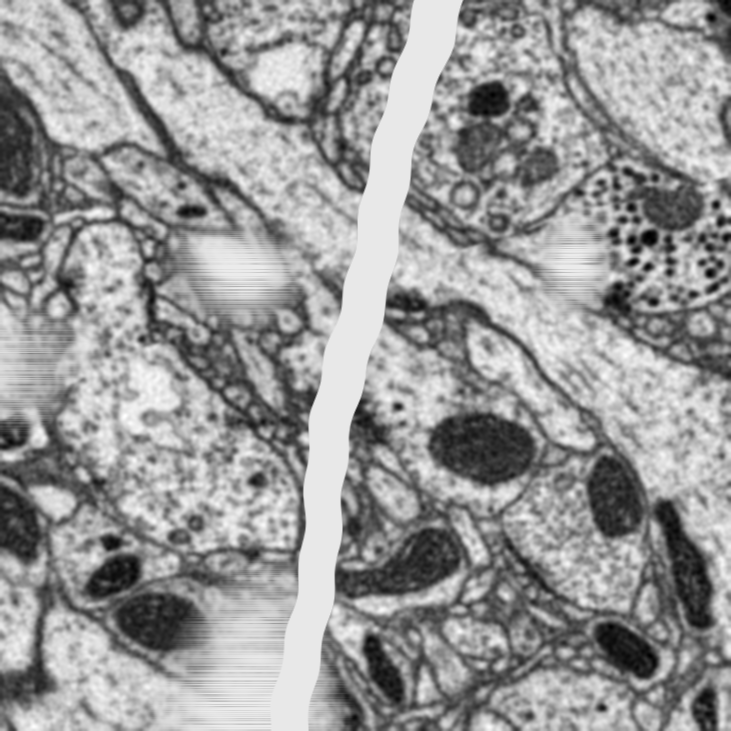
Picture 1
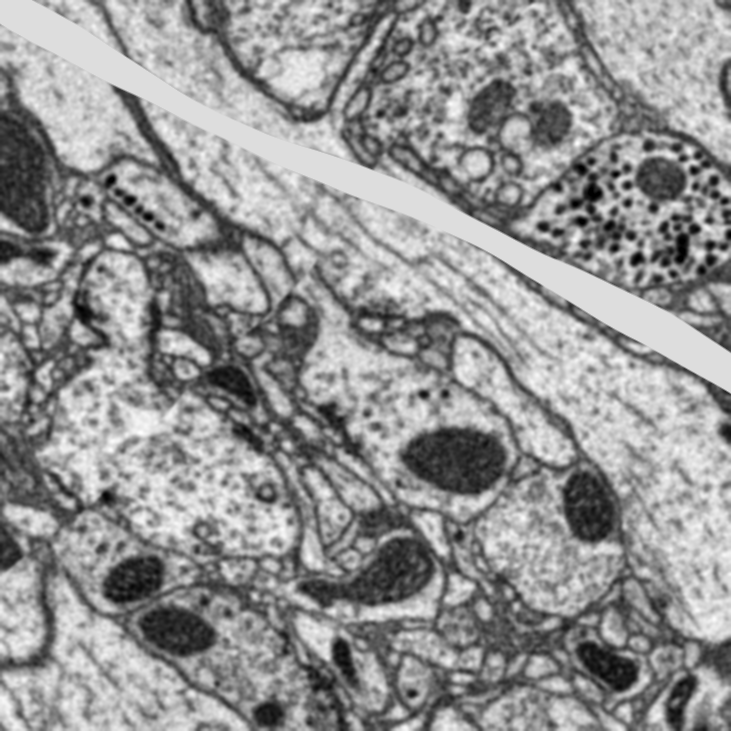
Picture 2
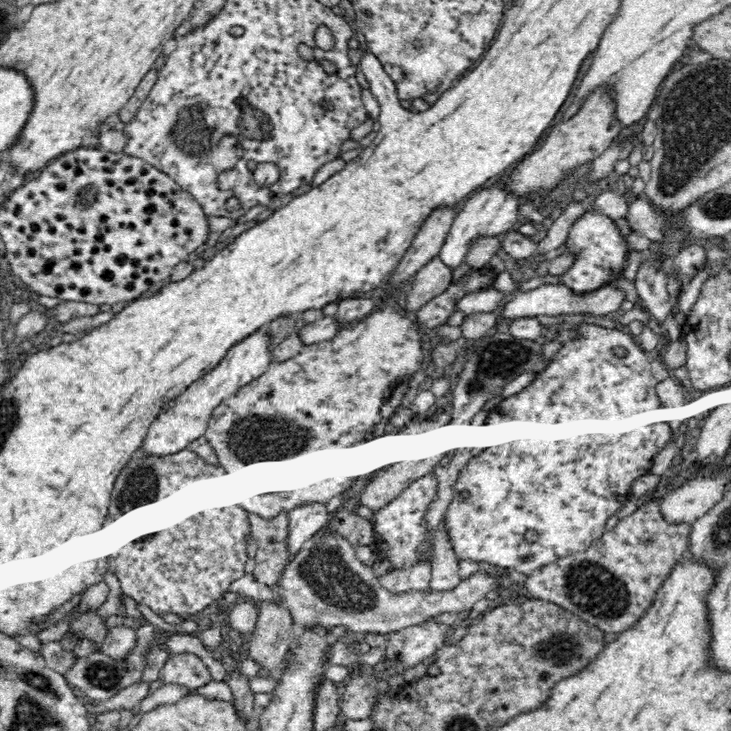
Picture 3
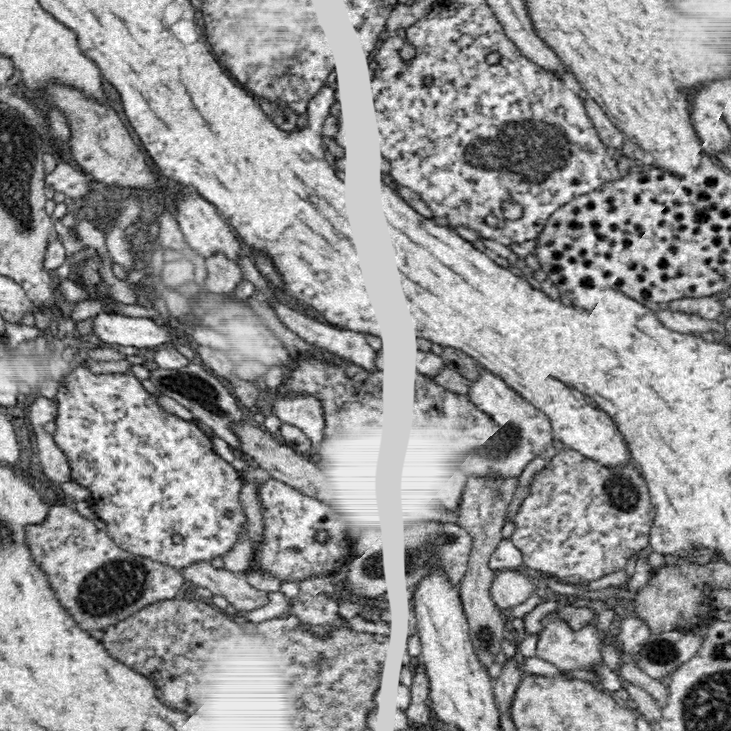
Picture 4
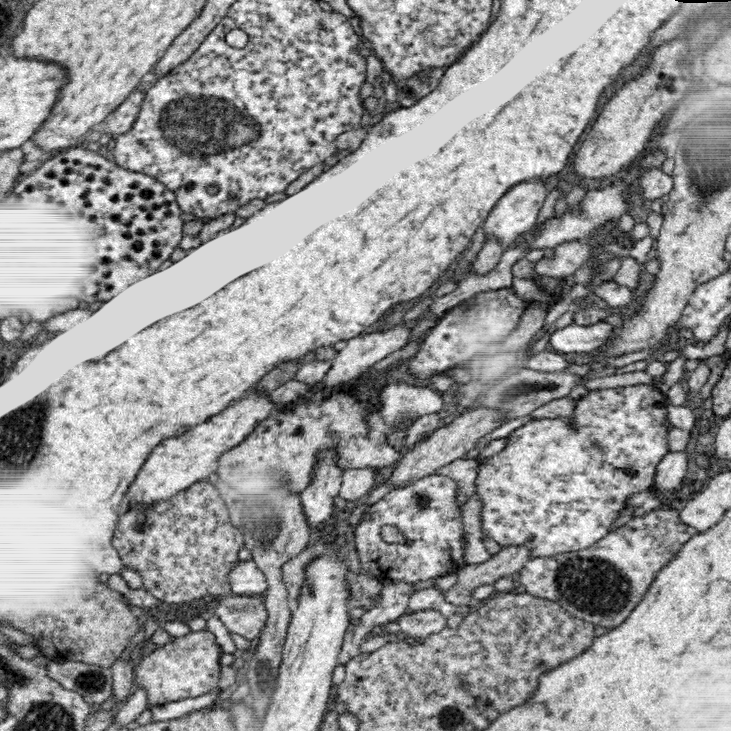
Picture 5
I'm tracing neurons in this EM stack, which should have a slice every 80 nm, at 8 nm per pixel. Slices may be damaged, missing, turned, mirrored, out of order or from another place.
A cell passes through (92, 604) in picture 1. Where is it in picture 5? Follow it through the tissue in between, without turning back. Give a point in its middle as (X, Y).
(599, 585)

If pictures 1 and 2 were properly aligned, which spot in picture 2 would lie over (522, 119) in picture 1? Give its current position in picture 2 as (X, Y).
(532, 80)

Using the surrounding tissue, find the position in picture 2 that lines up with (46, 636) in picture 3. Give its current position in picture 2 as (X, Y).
(685, 635)

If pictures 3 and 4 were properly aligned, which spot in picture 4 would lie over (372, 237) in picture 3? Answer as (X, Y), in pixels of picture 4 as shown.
(324, 267)

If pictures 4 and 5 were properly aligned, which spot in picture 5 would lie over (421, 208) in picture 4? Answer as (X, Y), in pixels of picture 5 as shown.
(305, 182)

